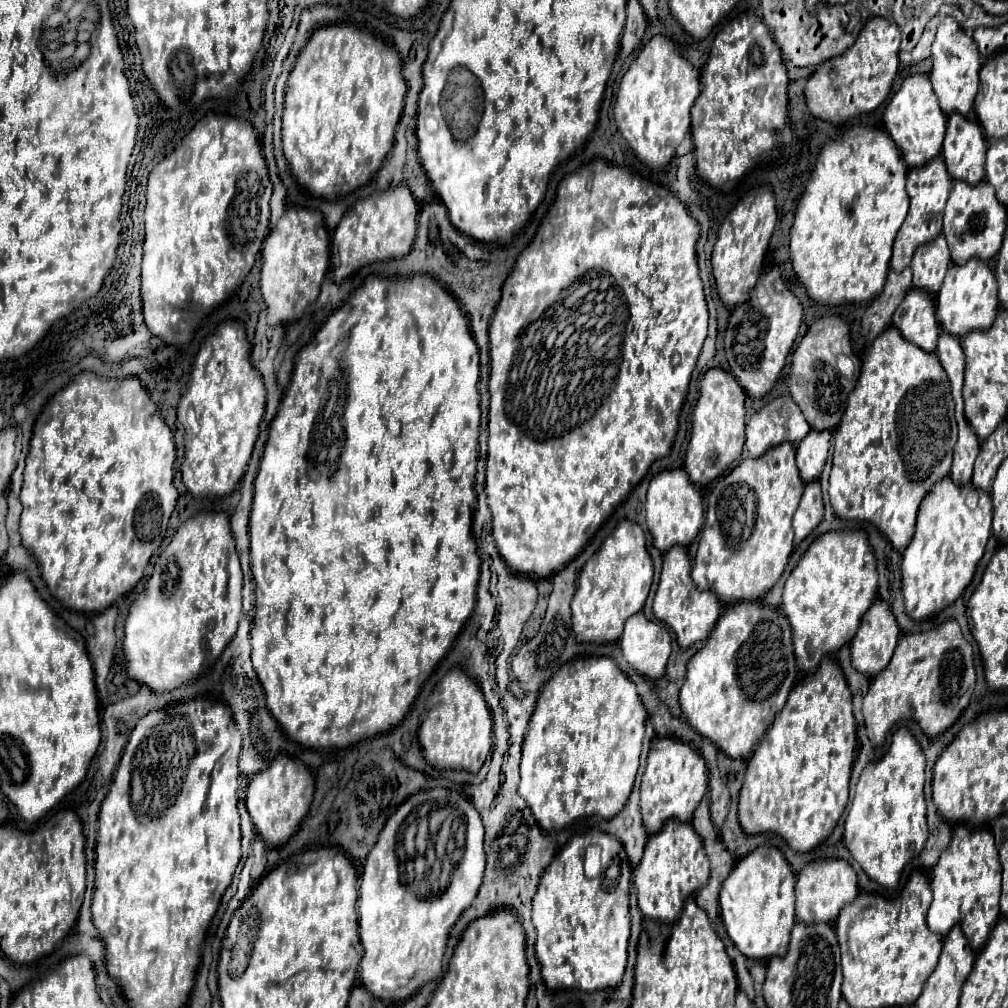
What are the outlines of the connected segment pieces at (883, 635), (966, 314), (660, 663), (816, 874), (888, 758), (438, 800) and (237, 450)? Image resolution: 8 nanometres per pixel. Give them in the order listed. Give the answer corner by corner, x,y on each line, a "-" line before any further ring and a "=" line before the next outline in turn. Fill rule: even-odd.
877,599
863,617
859,631
851,641
851,665
859,673
875,677
889,665
897,639
899,627
889,605
=
969,259
965,265
951,265
947,279
937,295
937,319
945,333
965,337
971,331
987,331
997,315
997,283
991,267
979,259
=
635,613
625,625
619,645
623,657
639,675
651,681
665,675
667,659
671,655
671,637
665,627
649,621
643,613
=
819,859
803,867
795,885
797,895
797,921
805,925
833,923
839,911
859,895
857,875
853,867
843,859
=
907,727
897,729
887,755
879,763
869,763
859,777
859,783
855,789
855,799
851,803
851,809
849,809
847,821
845,821
843,843
849,849
849,853
853,855
853,859
869,875
869,879
877,881
879,885
883,885
887,889
895,889
899,885
899,877
901,877
905,865
913,857
917,857
927,843
929,829
927,829
927,819
925,819
923,783
925,783
925,755
=
437,791
433,793
431,797
423,799
417,803
417,793
411,795
403,805
397,807
397,811
389,817
389,821
385,823
383,831
379,833
379,839
375,843
375,847
369,851
367,855
367,861
365,861
365,867
363,867
363,873
361,873
361,887
359,887
359,935
361,935
361,943
363,943
363,949
365,949
365,955
361,959
361,969
359,969
359,977
361,977
361,983
363,987
377,999
385,1001
385,1003
401,1003
405,999
409,999
411,995
417,993
417,989
423,987
423,983
429,983
433,977
437,977
441,973
441,967
443,967
443,955
445,955
445,949
447,949
447,939
449,939
449,929
455,925
455,921
461,917
461,913
471,907
477,891
479,891
479,885
481,885
481,879
483,879
483,871
485,871
485,851
483,851
483,823
481,823
481,817
477,815
475,807
469,803
467,797
463,797
461,793
457,791
-
421,825
427,825
427,833
433,833
433,847
437,849
437,867
423,867
423,871
415,869
415,861
419,857
419,849
417,849
417,831
=
225,321
215,335
201,343
187,391
179,401
177,417
185,427
183,485
197,499
233,493
249,465
265,413
263,379
251,367
249,355
245,329
235,321

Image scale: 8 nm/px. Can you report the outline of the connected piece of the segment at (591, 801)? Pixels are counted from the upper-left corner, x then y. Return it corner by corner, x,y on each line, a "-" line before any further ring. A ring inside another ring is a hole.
587,657
587,659
573,659
571,663
565,663
541,689
533,717
529,721
527,733
525,733
525,743
523,743
523,757
521,757
521,783
519,783
519,795
527,801
535,821
539,823
539,827
543,831
559,831
563,827
567,827
569,823
573,823
579,817
591,817
591,815
599,815
603,819
611,819
615,817
627,803
629,793
633,789
635,783
635,773
639,769
639,759
641,759
641,743
643,743
643,733
645,733
645,719
647,719
647,711
637,695
635,685
631,683
631,679
627,675
623,675
623,671
617,667
617,663
611,657

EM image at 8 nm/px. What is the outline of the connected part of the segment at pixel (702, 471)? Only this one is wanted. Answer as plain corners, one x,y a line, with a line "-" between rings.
713,367
705,373
701,381
701,397
693,411
691,439
685,455
685,471
691,483
697,487
709,485
713,479
731,469
743,453
743,443
745,443
745,389
737,383
737,379
731,373

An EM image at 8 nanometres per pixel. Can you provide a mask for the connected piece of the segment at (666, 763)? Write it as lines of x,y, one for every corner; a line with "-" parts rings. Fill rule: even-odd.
655,739
647,757
647,767
641,779
641,817
649,833
657,833
665,821
679,819
691,823
693,811
699,807
709,787
707,767
703,757
691,745
677,739

